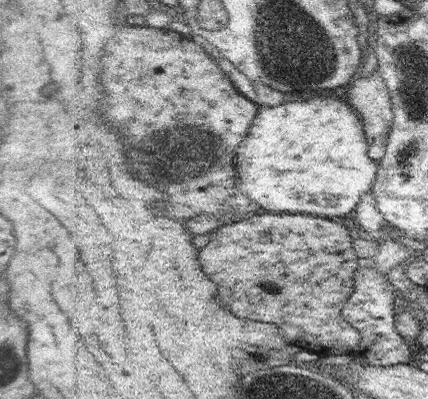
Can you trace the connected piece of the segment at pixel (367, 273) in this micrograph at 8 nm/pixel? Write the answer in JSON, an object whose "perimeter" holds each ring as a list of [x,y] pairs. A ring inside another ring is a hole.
{"perimeter":[[[376,262],[372,266],[361,267],[356,275],[356,292],[344,309],[343,318],[361,330],[364,338],[358,353],[375,366],[394,366],[411,360],[411,345],[403,337],[397,325],[395,297],[399,291],[379,268]]]}

